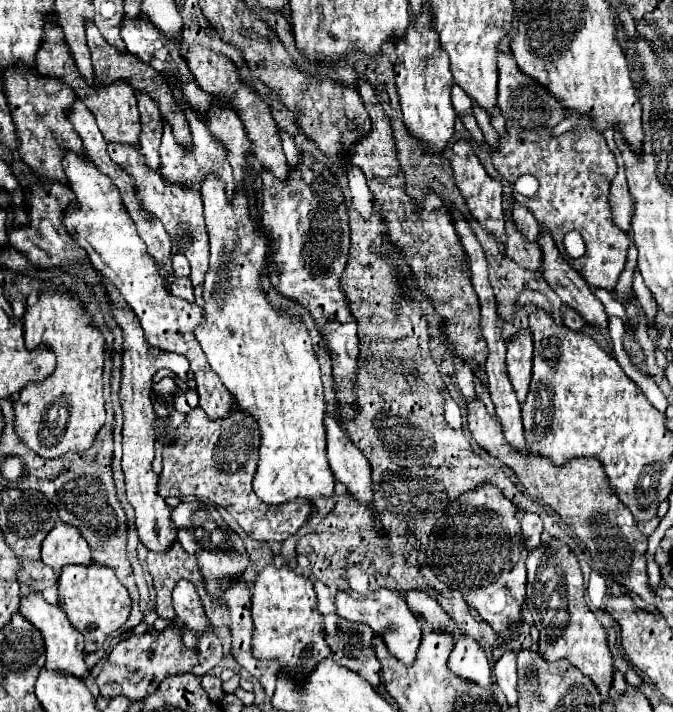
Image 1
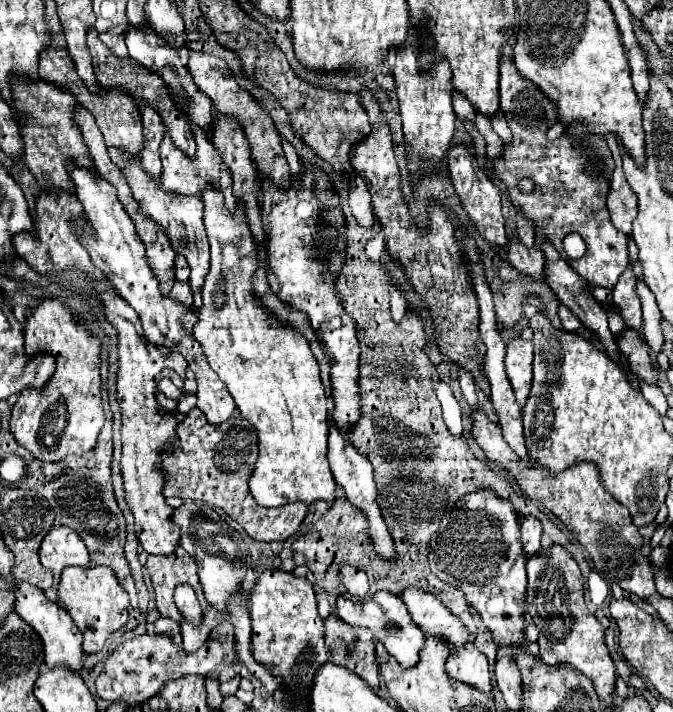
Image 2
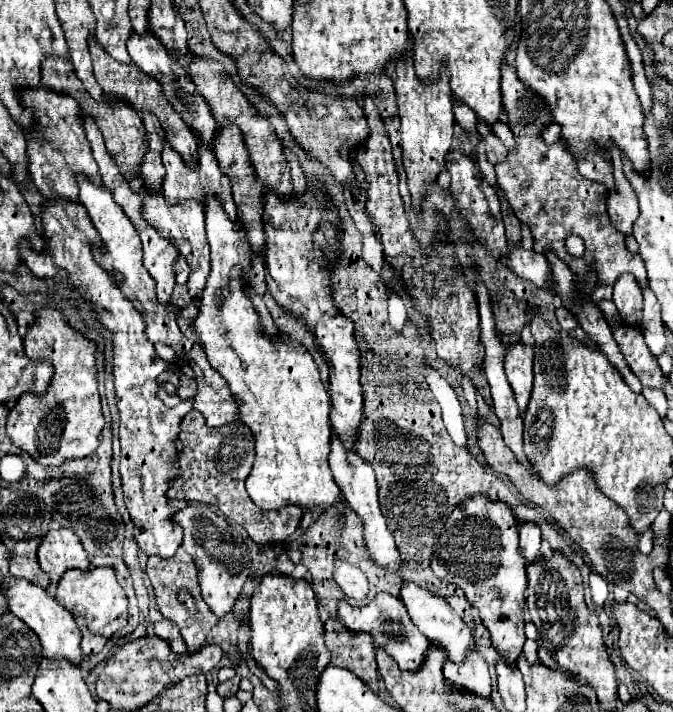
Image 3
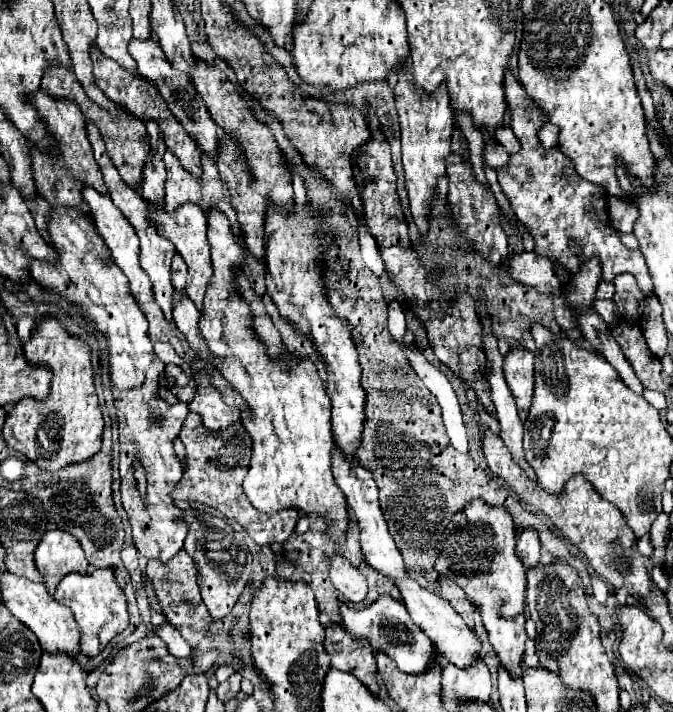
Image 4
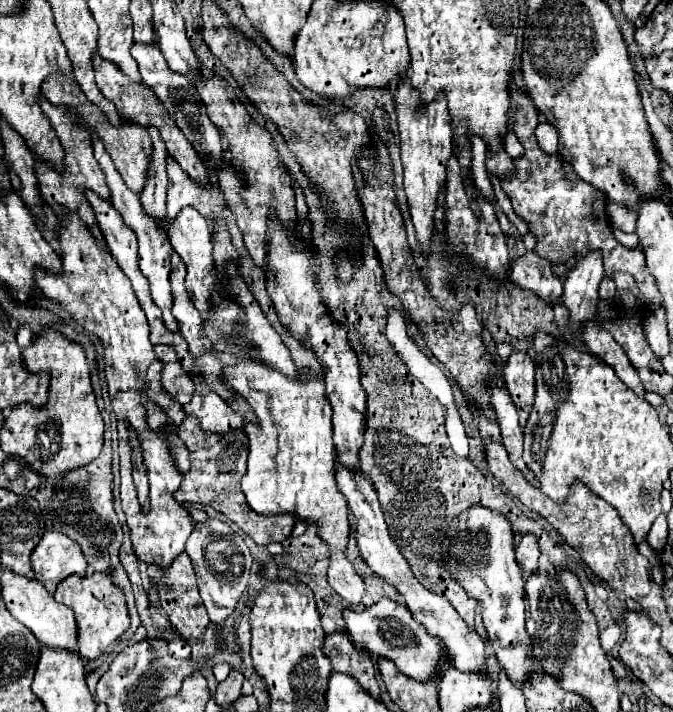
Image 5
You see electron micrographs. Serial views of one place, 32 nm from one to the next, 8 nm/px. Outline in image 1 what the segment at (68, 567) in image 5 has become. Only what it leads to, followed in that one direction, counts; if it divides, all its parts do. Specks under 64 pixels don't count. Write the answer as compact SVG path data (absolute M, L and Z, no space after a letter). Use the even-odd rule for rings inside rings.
M60 522L42 542L42 560L44 564L52 566L54 574L58 576L60 566L64 564L92 564L92 552L78 528Z

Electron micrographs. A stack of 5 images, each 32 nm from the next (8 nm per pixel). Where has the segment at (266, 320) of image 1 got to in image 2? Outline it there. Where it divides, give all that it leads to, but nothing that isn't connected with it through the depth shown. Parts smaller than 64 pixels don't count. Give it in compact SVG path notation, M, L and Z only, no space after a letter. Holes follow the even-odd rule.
M206 184L202 190L204 224L210 240L212 260L210 272L202 286L204 304L200 308L200 320L192 334L200 342L210 368L216 370L220 380L228 386L228 392L232 394L240 414L248 418L258 432L258 460L250 478L250 492L256 502L266 508L276 508L296 500L306 504L312 504L314 500L334 500L336 482L326 460L328 406L318 362L310 350L310 340L288 322L276 318L276 314L262 304L252 280L260 264L260 254L264 252L264 240L258 242L254 238L244 202L238 200L234 212L228 212L224 206L224 194L214 186L216 184Z

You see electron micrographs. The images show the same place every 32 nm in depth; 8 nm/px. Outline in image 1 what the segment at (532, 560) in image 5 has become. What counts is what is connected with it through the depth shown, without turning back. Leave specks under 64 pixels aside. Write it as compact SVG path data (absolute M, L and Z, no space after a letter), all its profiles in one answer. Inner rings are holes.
M534 512L522 514L522 538L528 550L540 546L540 534L542 534L542 518Z

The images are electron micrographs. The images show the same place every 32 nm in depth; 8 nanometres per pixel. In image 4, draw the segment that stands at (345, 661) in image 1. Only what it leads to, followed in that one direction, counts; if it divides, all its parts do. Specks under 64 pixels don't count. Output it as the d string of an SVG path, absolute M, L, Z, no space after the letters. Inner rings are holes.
M332 624L326 628L324 646L332 656L332 668L354 674L372 694L378 694L376 658L364 640L352 638L342 624Z

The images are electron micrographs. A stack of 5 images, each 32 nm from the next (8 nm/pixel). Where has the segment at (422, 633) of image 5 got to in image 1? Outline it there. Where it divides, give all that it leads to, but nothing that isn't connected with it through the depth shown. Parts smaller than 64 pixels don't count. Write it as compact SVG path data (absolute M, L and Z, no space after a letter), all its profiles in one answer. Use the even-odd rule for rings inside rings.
M376 588L366 596L352 596L350 592L340 590L336 594L336 614L340 614L350 622L368 624L378 636L384 638L392 656L396 656L404 664L412 664L412 660L416 658L422 630L418 620L412 616L412 612L408 612L408 604L404 604L404 592L390 592L388 588Z

